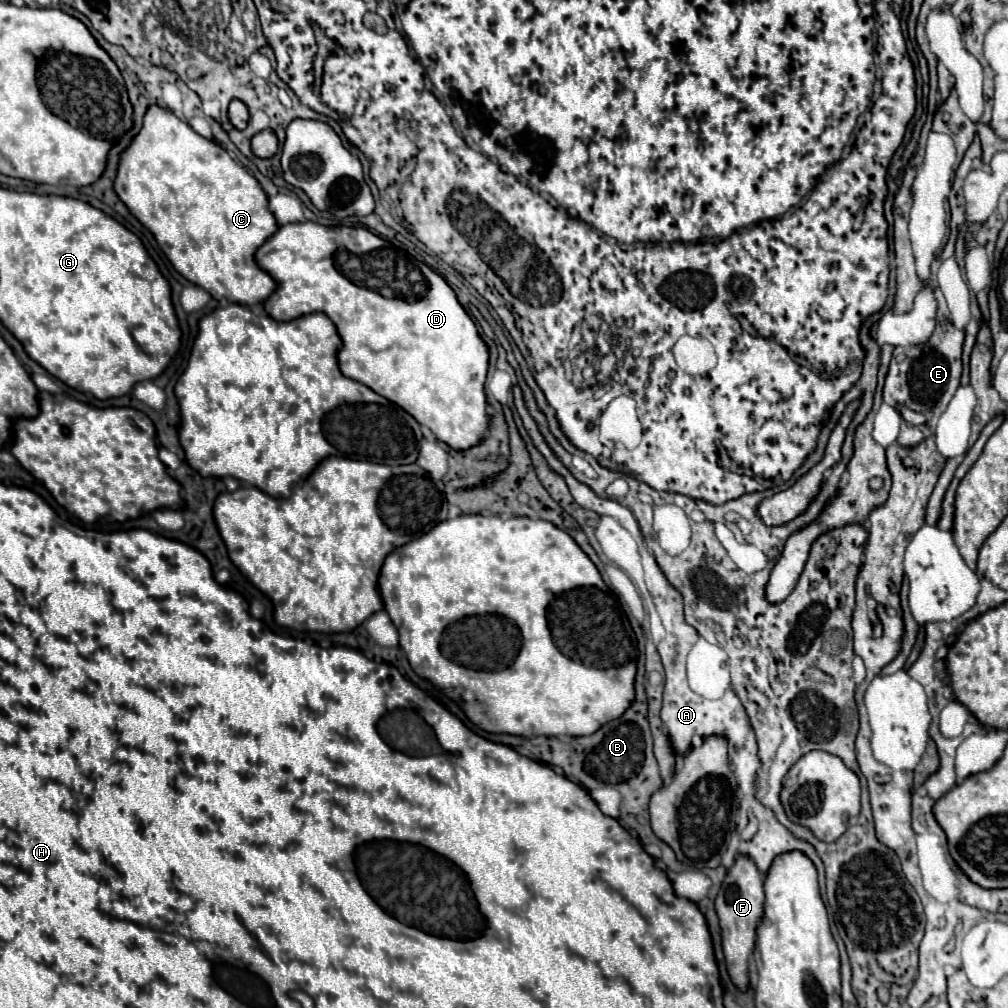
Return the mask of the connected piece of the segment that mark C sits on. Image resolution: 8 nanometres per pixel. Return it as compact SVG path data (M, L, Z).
M148 106L146 114L144 114L144 122L142 122L140 132L132 138L132 142L128 144L128 148L120 154L118 174L116 174L116 180L114 180L114 192L116 192L118 198L128 206L128 210L132 212L132 216L136 216L136 220L138 220L142 226L146 226L146 228L154 234L158 246L162 248L162 252L166 254L166 258L172 262L172 266L174 266L186 280L190 280L190 282L194 282L194 284L200 284L204 290L208 290L208 294L210 294L214 300L228 300L228 302L244 304L244 306L254 306L254 304L262 304L262 302L272 294L272 290L276 288L276 282L274 282L266 272L262 272L262 270L256 266L256 262L254 262L254 252L256 252L256 248L260 248L260 246L276 232L276 228L278 228L276 218L274 218L272 212L268 210L268 198L266 198L264 190L260 188L258 180L256 180L250 172L246 172L234 158L230 158L230 154L228 154L218 142L208 140L208 138L196 134L184 120L176 118L170 110L164 110L164 108L160 108L160 106Z

